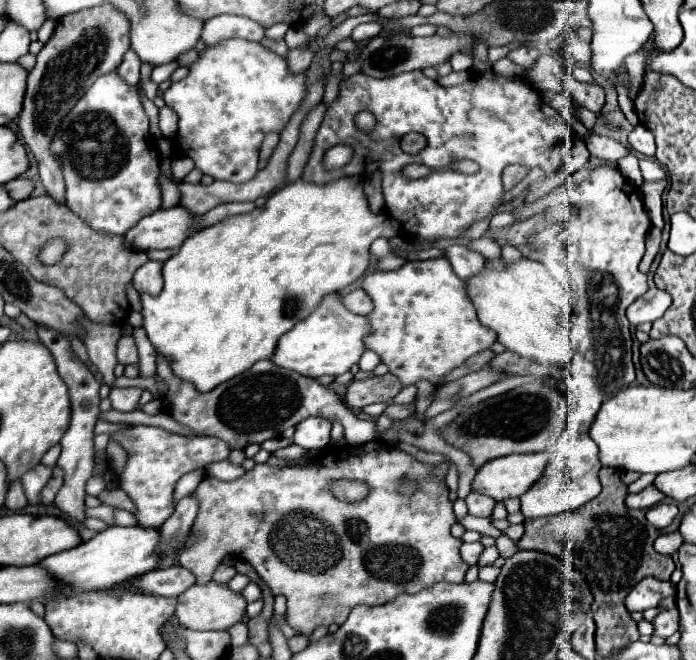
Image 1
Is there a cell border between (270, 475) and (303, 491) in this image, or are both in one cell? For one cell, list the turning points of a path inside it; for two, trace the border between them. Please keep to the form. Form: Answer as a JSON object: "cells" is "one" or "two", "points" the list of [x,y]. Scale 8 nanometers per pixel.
{"cells":"one","points":[[283,490]]}

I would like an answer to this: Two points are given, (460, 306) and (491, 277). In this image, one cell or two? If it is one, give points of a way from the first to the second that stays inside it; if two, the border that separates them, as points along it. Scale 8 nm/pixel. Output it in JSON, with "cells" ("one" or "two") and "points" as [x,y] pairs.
{"cells":"two","points":[[465,281],[467,295],[470,296],[471,303],[474,303],[478,318],[484,326],[496,332],[497,341]]}

